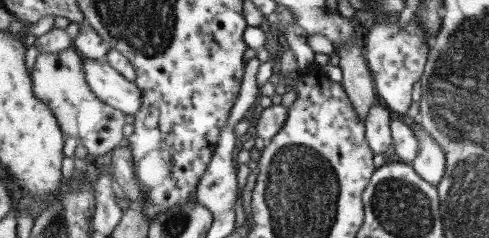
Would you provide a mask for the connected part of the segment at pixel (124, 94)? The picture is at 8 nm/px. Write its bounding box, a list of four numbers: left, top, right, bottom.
[85,59,143,116]

